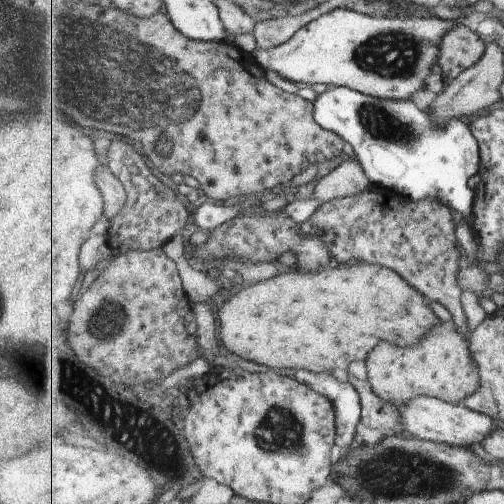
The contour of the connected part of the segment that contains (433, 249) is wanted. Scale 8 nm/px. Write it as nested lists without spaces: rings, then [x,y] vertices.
[[[371,184],[355,196],[324,202],[313,214],[313,218],[309,218],[309,222],[322,230],[322,234],[316,237],[325,242],[334,260],[347,265],[378,264],[400,273],[409,284],[424,293],[425,297],[439,302],[448,309],[454,324],[461,329],[467,340],[471,340],[473,331],[469,330],[467,314],[461,300],[464,289],[460,284],[460,273],[464,271],[466,263],[464,254],[459,254],[462,248],[458,248],[460,244],[455,238],[455,222],[453,222],[453,212],[449,210],[449,206],[443,206],[439,200],[434,199],[415,202],[395,190]]]

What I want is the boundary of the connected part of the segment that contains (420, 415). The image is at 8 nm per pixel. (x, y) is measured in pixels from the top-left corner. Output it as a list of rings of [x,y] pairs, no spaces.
[[[417,396],[409,404],[405,404],[400,409],[401,426],[410,433],[411,436],[427,439],[431,442],[451,444],[451,446],[461,446],[470,448],[473,444],[482,445],[489,436],[493,436],[495,424],[489,416],[479,414],[473,409],[467,408],[464,404],[451,404],[446,400],[437,400],[432,396]]]

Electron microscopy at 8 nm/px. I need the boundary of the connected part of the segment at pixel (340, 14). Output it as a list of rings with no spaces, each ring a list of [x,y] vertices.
[[[339,8],[309,24],[302,26],[277,48],[256,48],[251,53],[255,63],[262,69],[276,72],[281,78],[291,81],[298,86],[310,86],[312,84],[325,84],[325,86],[347,87],[365,93],[365,96],[374,96],[383,100],[413,100],[412,95],[424,88],[425,79],[432,72],[431,68],[437,64],[440,66],[441,45],[445,35],[453,26],[468,26],[475,30],[476,24],[484,18],[495,18],[495,14],[483,14],[485,16],[464,16],[457,20],[445,20],[439,16],[430,15],[427,18],[417,16],[378,16],[369,15]]]

